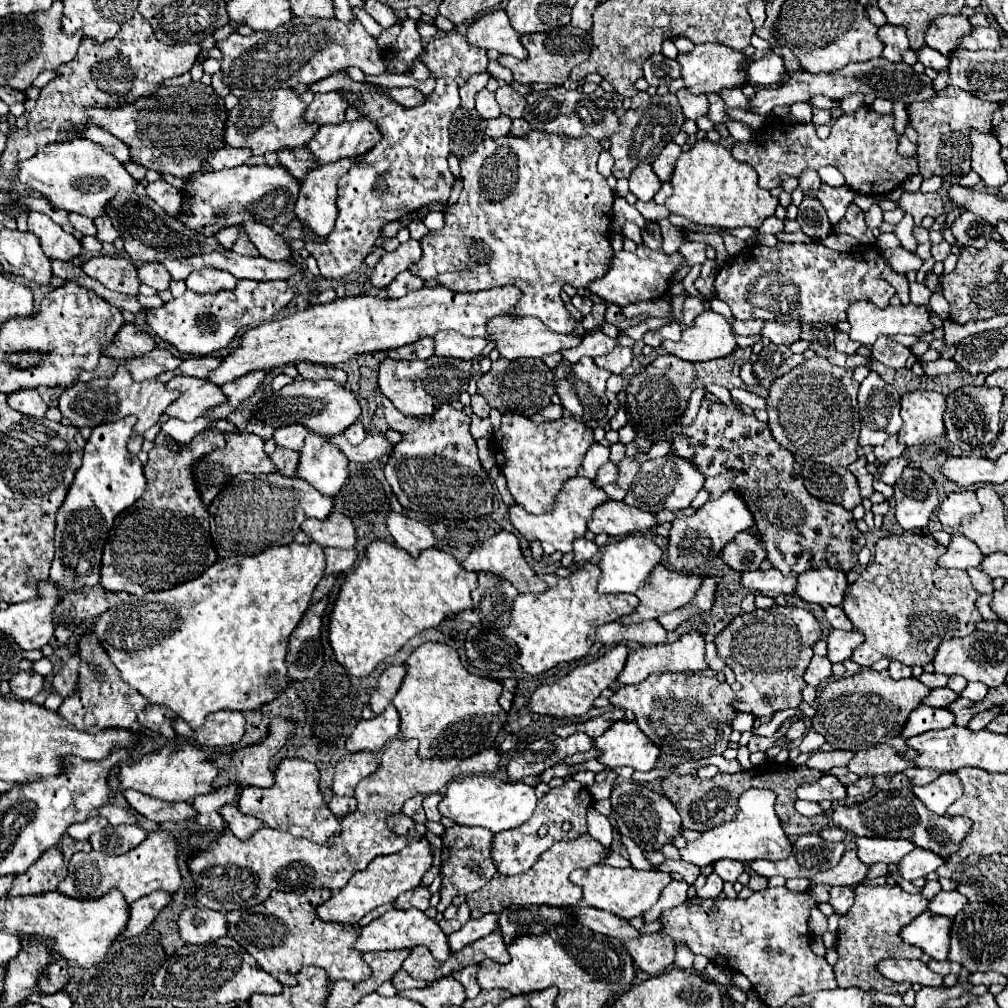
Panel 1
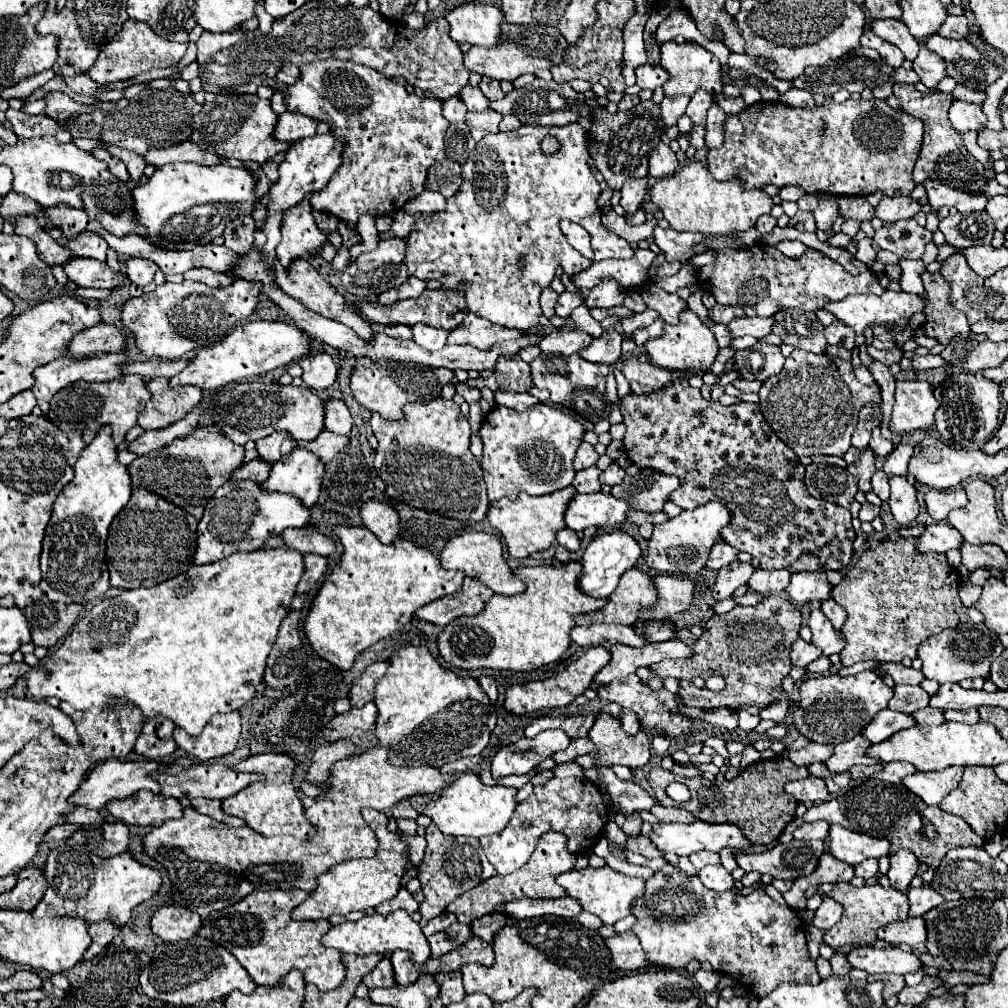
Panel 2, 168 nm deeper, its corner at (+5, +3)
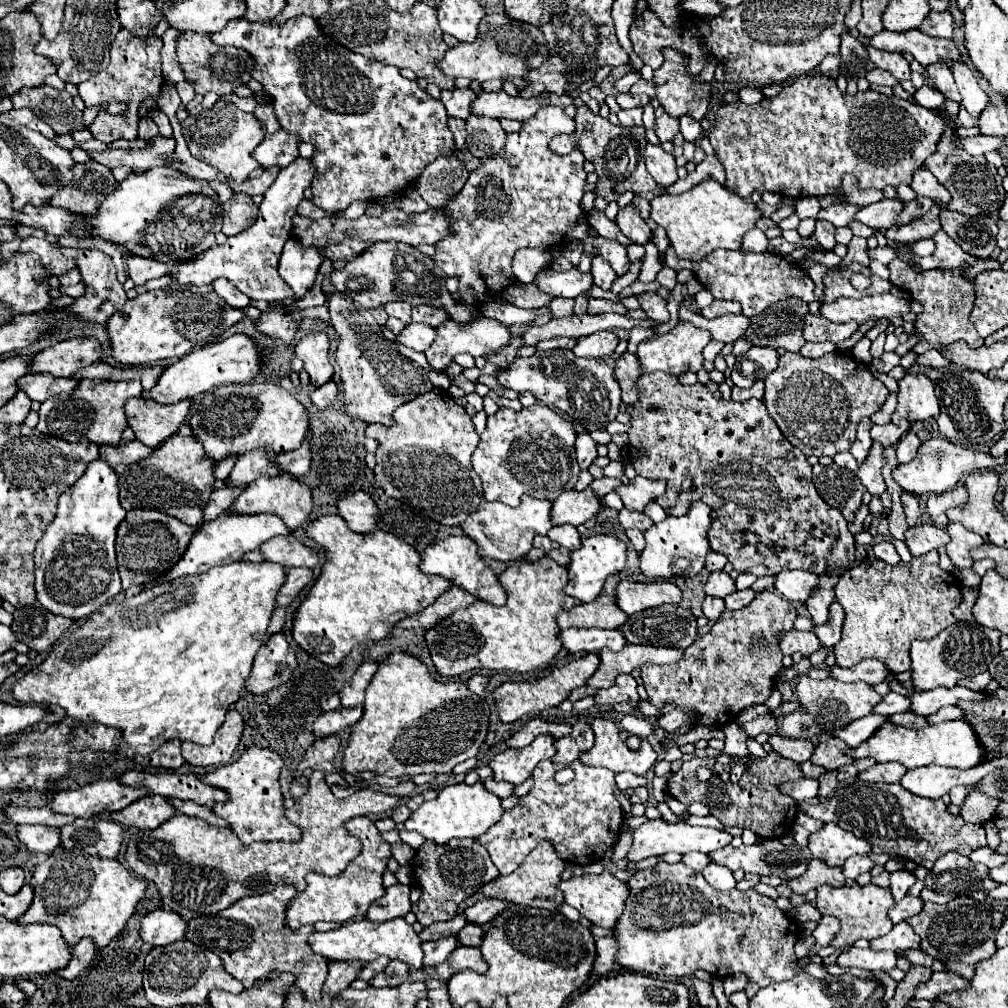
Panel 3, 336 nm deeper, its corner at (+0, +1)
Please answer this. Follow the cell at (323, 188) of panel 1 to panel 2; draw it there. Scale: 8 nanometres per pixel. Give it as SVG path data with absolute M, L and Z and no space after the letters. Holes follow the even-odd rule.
M305 196L303 202L299 202L295 208L285 212L281 234L283 240L277 246L277 258L285 270L289 270L293 260L315 256L323 248L327 238L319 232L315 224L309 196Z

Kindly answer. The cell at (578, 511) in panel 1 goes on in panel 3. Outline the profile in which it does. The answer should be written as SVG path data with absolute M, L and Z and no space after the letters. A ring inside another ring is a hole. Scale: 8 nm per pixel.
M522 496L520 506L510 508L502 502L482 502L470 518L466 518L466 524L462 524L462 530L466 536L478 542L480 546L480 556L482 558L494 558L494 560L520 560L532 550L532 540L534 536L542 534L546 536L548 530L554 526L552 518L552 502L548 500L538 500L532 496Z

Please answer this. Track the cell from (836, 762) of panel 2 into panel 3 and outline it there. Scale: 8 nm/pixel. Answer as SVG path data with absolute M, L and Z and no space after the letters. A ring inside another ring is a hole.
M830 738L826 742L820 742L814 750L814 756L810 758L814 764L826 768L826 770L838 770L844 764L852 764L854 758L850 758L846 752L850 746L840 738Z

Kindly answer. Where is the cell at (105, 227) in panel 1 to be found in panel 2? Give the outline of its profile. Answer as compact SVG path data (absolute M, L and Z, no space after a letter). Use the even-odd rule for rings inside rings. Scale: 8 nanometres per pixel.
M81 234L77 236L73 242L67 244L67 248L81 258L95 258L105 262L105 254L107 254L107 242L101 236L95 234Z

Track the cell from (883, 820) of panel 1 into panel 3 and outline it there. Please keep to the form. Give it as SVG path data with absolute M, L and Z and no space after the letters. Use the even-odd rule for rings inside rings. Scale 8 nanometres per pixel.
M854 778L840 782L828 800L816 806L800 804L800 808L816 820L834 822L858 838L870 840L876 854L886 852L890 856L910 858L928 870L948 852L970 856L974 850L986 846L986 832L982 826L964 822L962 816L950 814L942 800L916 796L902 784L866 784Z

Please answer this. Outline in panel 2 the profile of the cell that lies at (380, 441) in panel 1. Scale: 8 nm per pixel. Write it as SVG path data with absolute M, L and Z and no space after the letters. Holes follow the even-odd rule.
M323 430L315 440L311 442L297 442L295 446L301 446L301 448L309 448L313 454L317 454L321 458L321 462L329 462L331 458L335 458L345 446L349 444L347 436L337 436L329 430Z

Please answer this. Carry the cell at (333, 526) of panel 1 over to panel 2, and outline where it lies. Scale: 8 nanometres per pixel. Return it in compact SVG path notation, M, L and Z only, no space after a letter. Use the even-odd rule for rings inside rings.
M289 528L279 534L285 542L287 548L293 548L301 554L319 554L319 556L329 556L335 552L335 542L317 530L309 528Z

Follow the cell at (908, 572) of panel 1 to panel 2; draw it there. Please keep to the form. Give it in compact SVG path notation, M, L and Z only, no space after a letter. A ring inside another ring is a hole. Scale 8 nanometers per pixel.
M893 538L877 544L875 548L869 548L867 552L863 552L859 562L845 572L843 580L831 590L831 598L847 612L847 620L841 628L841 636L845 642L845 648L839 652L841 664L851 666L861 660L901 662L903 658L915 658L917 646L925 638L935 636L945 628L955 628L959 624L959 618L955 614L955 610L961 606L957 588L959 574L947 564L945 554L919 554L915 550L915 538Z

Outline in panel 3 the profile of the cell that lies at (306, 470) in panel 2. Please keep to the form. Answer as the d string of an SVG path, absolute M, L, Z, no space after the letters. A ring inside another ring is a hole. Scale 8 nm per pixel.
M280 474L280 476L262 476L260 480L254 480L248 484L248 488L234 500L230 512L238 514L258 514L258 512L270 512L282 516L286 520L286 526L292 530L304 524L312 512L312 494L310 488L306 486L304 480L294 478L290 474Z

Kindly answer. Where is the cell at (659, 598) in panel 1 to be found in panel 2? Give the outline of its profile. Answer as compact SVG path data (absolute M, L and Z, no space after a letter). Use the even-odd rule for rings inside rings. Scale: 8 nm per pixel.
M631 568L621 576L621 582L617 584L617 592L613 592L607 598L607 604L593 612L593 614L581 614L577 616L577 624L627 624L633 626L637 622L637 612L641 608L653 608L657 600L657 590L651 582L651 576L645 572Z

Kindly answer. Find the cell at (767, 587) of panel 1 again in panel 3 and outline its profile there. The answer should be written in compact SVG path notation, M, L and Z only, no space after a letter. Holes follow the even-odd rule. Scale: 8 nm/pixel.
M722 570L722 572L714 572L714 574L710 574L710 578L708 578L704 590L706 590L708 596L726 598L728 594L736 592L736 584L734 584L734 580Z

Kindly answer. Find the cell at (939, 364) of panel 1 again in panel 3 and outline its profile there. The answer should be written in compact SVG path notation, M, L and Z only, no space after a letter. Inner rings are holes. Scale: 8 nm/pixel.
M928 350L928 352L918 356L918 364L932 366L932 368L942 368L942 366L948 366L948 360L938 350Z

